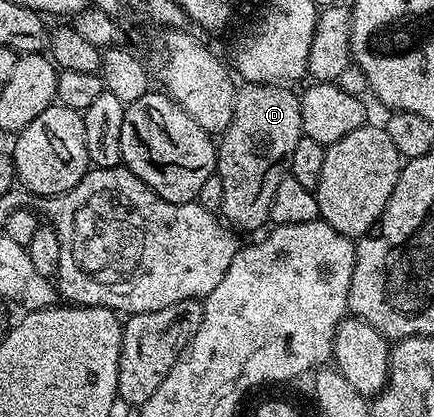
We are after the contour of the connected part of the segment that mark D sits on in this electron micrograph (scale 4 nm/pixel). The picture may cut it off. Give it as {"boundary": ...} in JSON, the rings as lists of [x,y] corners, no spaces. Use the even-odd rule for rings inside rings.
{"boundary":[[[258,83],[244,84],[237,89],[232,119],[223,134],[219,135],[216,148],[216,174],[222,180],[222,204],[219,213],[227,225],[237,231],[256,230],[270,219],[270,204],[278,183],[290,174],[290,156],[294,147],[304,137],[302,128],[302,108],[297,91],[284,84]]]}

